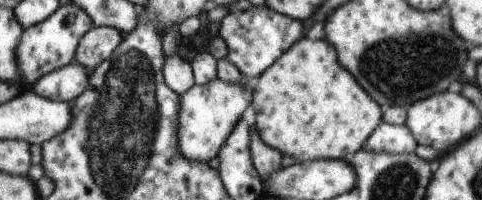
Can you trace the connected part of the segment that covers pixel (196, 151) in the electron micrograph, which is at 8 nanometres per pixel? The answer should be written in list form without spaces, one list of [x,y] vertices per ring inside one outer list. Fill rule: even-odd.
[[[218,77],[205,85],[194,85],[179,95],[178,108],[178,148],[184,158],[192,162],[207,162],[216,157],[225,138],[236,128],[244,110],[251,104],[248,84],[230,84]]]

